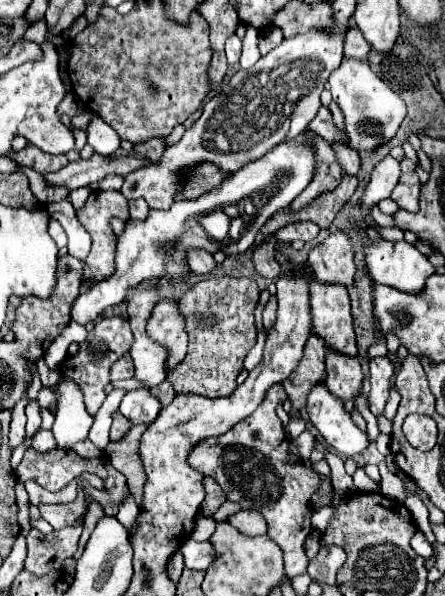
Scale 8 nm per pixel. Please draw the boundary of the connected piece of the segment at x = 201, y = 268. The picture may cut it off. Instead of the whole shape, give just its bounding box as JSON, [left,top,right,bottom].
[187,249,215,275]

